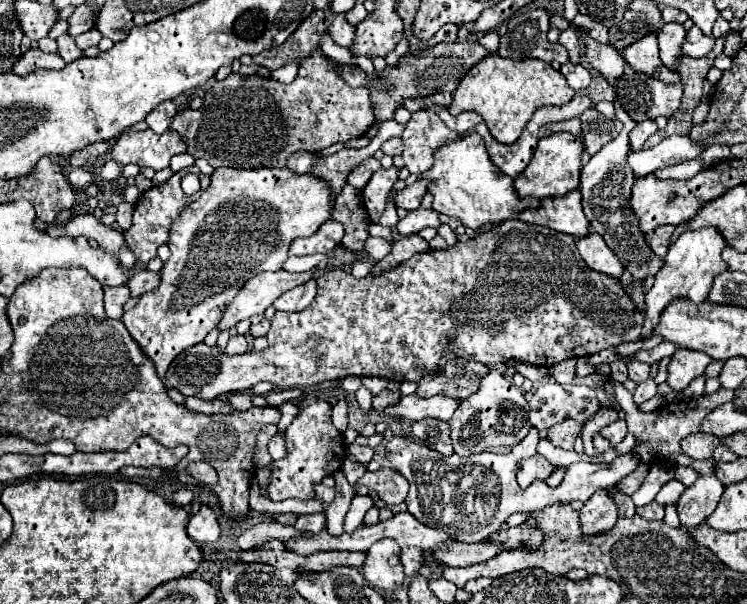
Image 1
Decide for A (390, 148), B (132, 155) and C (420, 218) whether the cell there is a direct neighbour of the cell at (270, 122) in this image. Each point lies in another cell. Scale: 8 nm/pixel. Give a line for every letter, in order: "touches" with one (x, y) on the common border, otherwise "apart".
A: apart
B: touches (180, 138)
C: apart

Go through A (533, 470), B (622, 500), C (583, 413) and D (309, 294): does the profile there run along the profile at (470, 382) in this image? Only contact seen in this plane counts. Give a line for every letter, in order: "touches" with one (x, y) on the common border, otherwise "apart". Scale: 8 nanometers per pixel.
A: apart
B: apart
C: apart
D: apart

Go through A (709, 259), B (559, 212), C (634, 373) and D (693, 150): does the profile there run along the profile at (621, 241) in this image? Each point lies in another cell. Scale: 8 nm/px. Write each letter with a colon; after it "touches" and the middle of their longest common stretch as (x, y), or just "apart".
A: touches (662, 267)
B: touches (582, 206)
C: apart
D: touches (630, 166)

